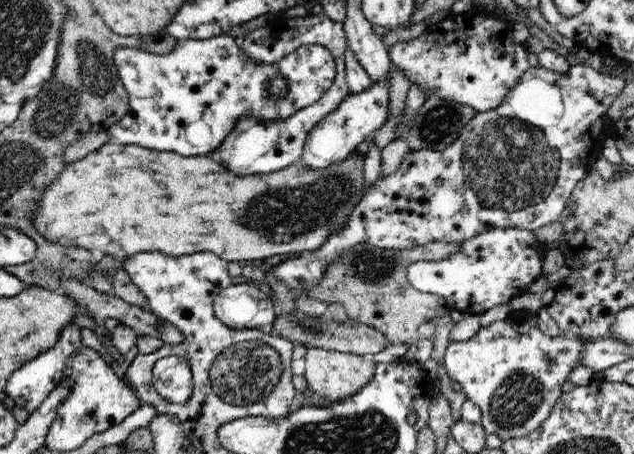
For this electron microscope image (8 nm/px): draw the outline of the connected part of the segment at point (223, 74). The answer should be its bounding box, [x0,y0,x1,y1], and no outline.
[109,35,336,157]

